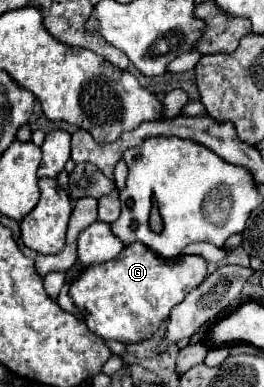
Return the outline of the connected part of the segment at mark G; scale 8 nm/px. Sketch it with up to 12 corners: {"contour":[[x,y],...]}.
{"contour":[[129,244],[71,284],[87,328],[151,338],[207,276]]}

